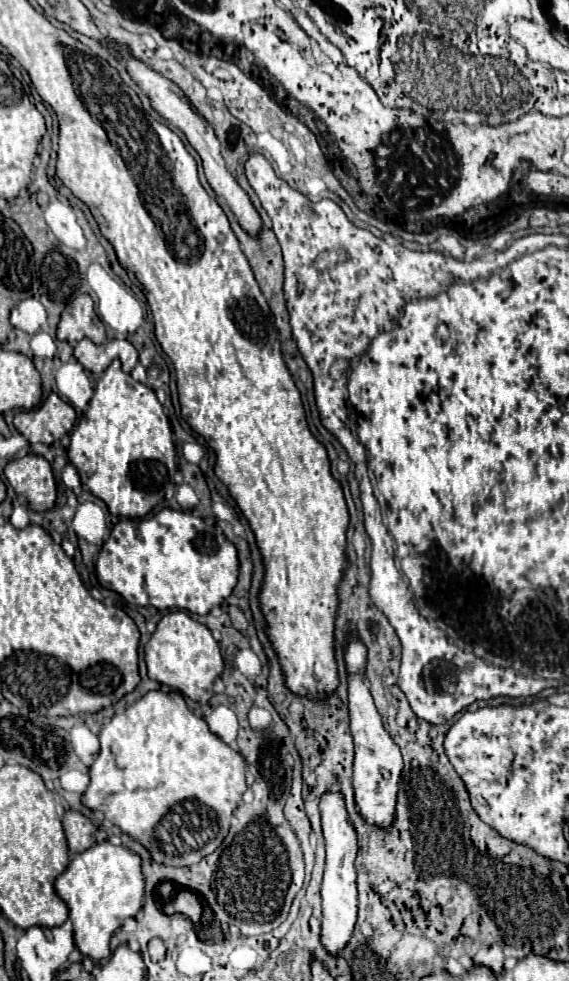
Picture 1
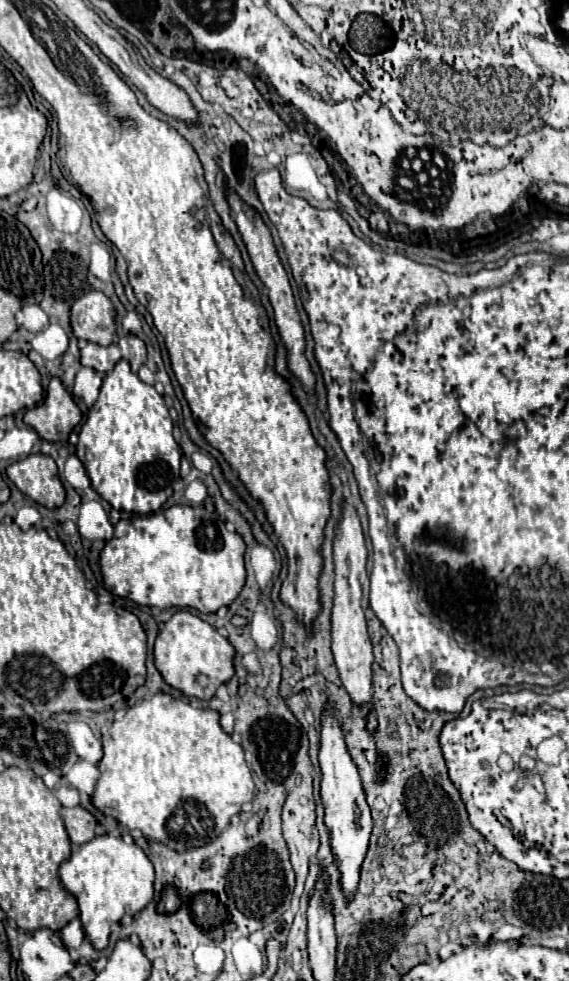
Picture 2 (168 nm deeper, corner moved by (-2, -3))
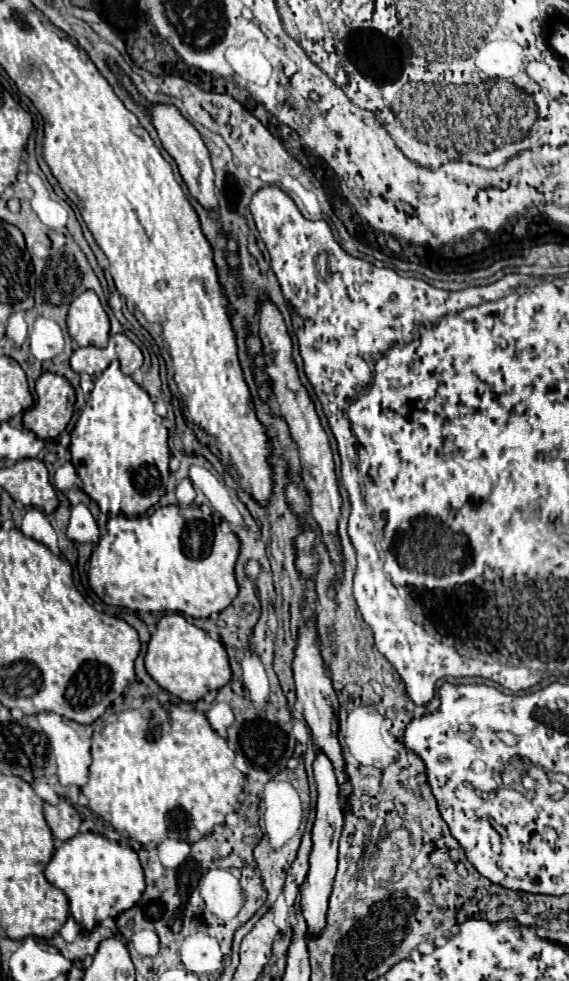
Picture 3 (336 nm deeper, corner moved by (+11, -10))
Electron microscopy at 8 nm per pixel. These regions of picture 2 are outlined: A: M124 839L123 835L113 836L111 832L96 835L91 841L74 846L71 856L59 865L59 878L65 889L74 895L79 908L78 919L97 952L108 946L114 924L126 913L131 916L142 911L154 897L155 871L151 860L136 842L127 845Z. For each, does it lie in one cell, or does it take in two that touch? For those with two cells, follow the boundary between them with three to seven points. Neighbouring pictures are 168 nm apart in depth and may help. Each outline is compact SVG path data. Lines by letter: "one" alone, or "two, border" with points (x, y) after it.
A: one

